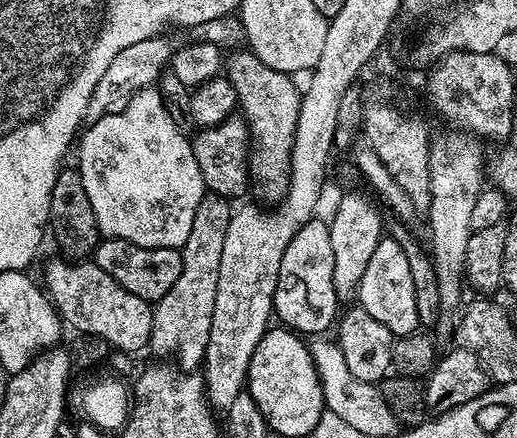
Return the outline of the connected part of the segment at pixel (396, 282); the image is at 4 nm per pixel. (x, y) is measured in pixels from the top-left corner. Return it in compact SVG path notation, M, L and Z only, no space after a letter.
M384 237L380 245L372 252L368 260L368 269L364 269L364 277L360 277L357 302L380 325L388 325L388 329L395 336L412 335L419 330L420 324L416 317L416 292L412 286L412 273L408 266L408 257L404 257L404 249L389 237Z

